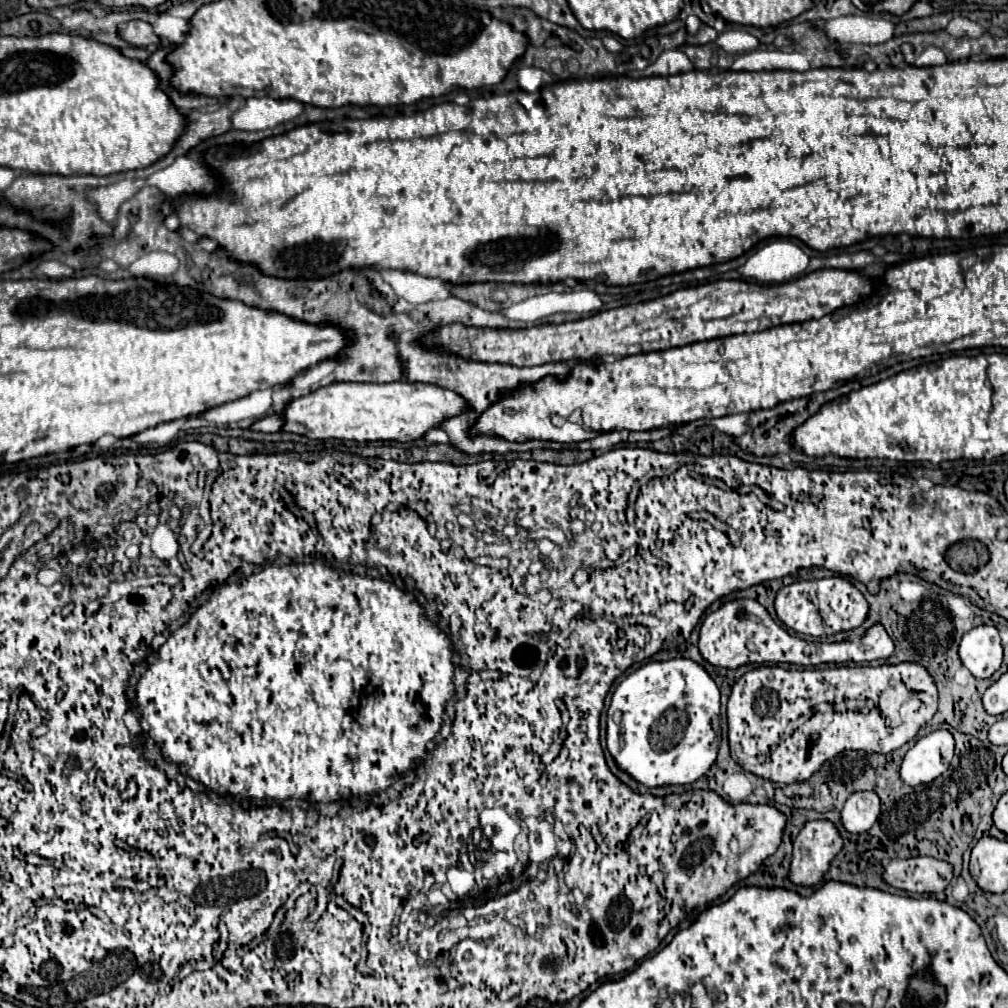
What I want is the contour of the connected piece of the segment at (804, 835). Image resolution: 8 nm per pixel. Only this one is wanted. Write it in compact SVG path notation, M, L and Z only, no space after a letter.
M810 821L793 843L789 880L814 887L824 879L834 855L842 849L842 839L830 821Z

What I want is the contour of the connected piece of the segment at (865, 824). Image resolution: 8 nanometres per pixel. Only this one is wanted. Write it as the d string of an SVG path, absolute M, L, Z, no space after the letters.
M874 791L852 793L840 811L842 825L852 835L868 831L876 823L878 815L880 815L880 799Z

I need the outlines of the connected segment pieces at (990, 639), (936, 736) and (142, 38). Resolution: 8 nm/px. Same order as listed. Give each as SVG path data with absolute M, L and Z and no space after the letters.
M980 625L960 641L960 661L976 679L990 679L1002 665L1000 635L994 625Z
M946 729L932 731L920 737L916 745L904 755L900 779L910 787L930 783L950 767L952 755L954 755L954 737L950 735L950 731Z
M130 21L126 25L122 25L120 29L122 39L126 39L128 43L136 45L136 47L148 47L152 43L160 43L160 37L154 33L152 25L146 21Z

